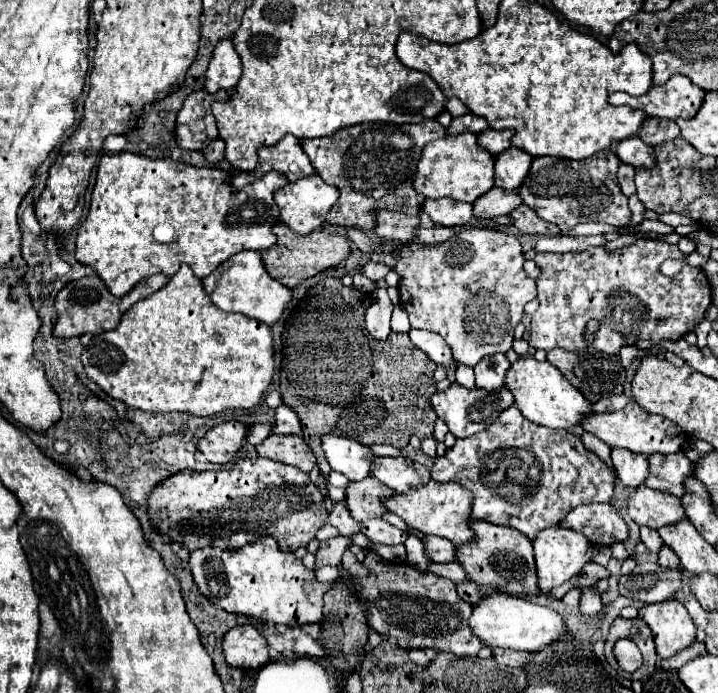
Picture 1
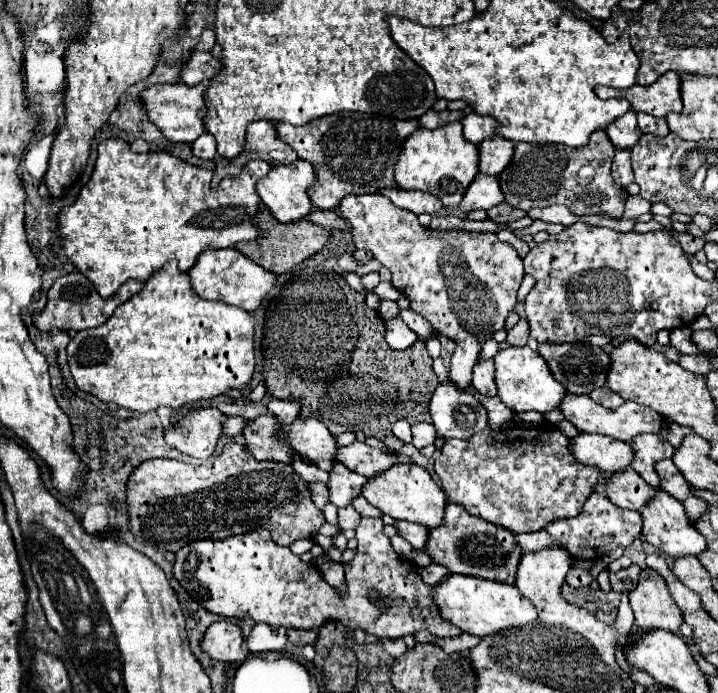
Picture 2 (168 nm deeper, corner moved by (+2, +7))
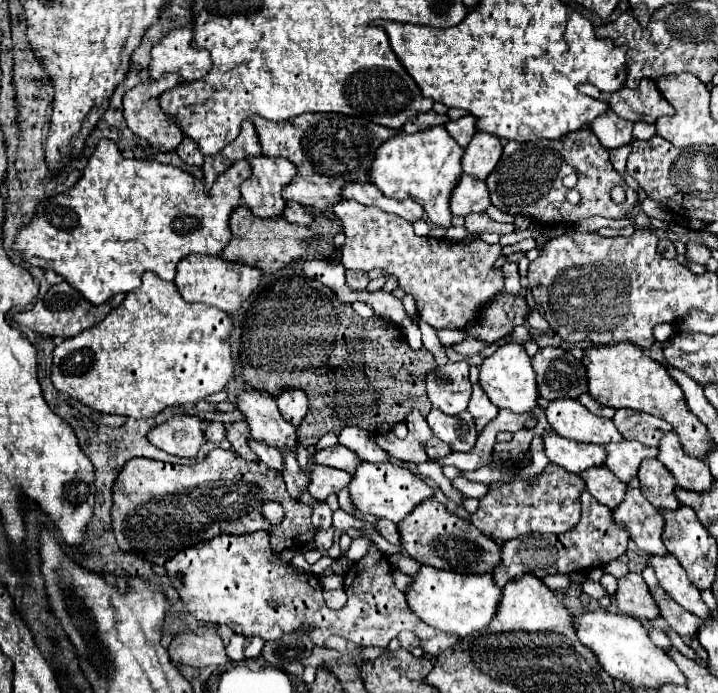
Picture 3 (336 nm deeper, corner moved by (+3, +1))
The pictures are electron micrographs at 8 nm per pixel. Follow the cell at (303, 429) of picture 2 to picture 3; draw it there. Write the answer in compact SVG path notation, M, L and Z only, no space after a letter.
M244 390L236 398L236 406L250 426L252 438L278 450L296 450L296 430L290 422L282 420L274 396L258 390Z

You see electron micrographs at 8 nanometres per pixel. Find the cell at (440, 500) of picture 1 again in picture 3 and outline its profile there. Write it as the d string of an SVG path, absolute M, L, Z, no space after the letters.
M362 462L362 466L358 466L358 470L354 472L348 488L350 500L360 512L368 512L376 518L386 518L394 524L402 522L402 518L406 518L406 514L410 514L410 510L414 510L414 506L422 502L422 498L434 496L432 486L428 486L422 478L414 476L408 468L398 466L394 462L380 462L380 464Z

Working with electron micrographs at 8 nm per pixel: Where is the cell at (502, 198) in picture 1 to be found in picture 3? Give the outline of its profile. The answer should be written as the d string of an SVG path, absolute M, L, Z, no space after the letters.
M462 174L450 196L450 212L466 216L470 212L484 212L490 206L490 196L484 180Z

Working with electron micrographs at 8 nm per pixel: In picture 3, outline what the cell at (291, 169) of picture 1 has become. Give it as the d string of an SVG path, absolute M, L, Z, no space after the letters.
M244 120L238 138L234 142L230 142L228 146L224 146L224 150L220 154L222 154L226 164L232 164L232 162L236 162L240 158L246 158L246 156L262 154L260 152L260 142L258 142L258 136L256 136L256 130L254 130L254 124L250 120Z

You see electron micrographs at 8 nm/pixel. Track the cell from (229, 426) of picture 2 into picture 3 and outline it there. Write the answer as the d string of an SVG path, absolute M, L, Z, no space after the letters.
M206 422L204 424L204 438L208 442L218 444L218 442L222 442L226 438L226 430L224 430L224 426L220 422Z

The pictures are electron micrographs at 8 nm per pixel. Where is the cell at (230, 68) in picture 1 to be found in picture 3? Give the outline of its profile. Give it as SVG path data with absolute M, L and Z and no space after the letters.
M180 26L168 30L150 52L150 78L160 78L164 72L174 72L184 80L202 78L210 66L210 54L206 50L194 50L190 46L192 30Z

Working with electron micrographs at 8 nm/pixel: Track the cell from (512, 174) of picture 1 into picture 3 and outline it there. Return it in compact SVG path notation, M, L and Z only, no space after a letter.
M476 132L470 140L470 144L464 148L462 156L462 172L484 180L490 170L498 164L498 158L502 154L502 140L494 138L486 132Z

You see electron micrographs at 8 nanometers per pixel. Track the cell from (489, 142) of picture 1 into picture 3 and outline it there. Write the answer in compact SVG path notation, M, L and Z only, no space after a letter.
M462 116L462 118L458 118L458 120L450 120L450 122L446 122L444 124L446 126L446 130L450 132L450 136L462 146L462 148L466 148L468 146L468 142L470 142L470 138L474 136L474 132L476 132L476 122L474 122L474 116Z

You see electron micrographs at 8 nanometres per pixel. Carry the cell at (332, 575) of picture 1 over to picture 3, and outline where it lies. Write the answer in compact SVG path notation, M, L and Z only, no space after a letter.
M342 588L340 590L326 590L324 600L330 610L340 610L346 604L346 592Z

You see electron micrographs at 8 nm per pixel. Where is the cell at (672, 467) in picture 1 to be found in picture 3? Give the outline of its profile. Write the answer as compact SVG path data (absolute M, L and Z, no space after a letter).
M622 440L604 446L606 450L606 468L620 480L630 482L630 478L636 478L638 466L644 458L656 458L656 448L642 446L634 440Z

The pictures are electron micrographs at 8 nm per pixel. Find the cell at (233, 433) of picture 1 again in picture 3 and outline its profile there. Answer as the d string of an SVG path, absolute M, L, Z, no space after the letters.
M176 414L170 420L154 426L148 432L150 444L156 448L182 456L182 458L194 458L204 444L204 434L202 434L202 420L198 416L186 416L186 414Z

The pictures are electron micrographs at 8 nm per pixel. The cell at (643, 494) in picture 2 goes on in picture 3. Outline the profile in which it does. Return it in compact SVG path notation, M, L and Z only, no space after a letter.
M594 466L592 470L584 470L578 476L584 480L586 490L604 506L612 508L618 506L618 502L622 502L626 484L618 482L618 478L614 478L614 474L606 470L606 466Z

